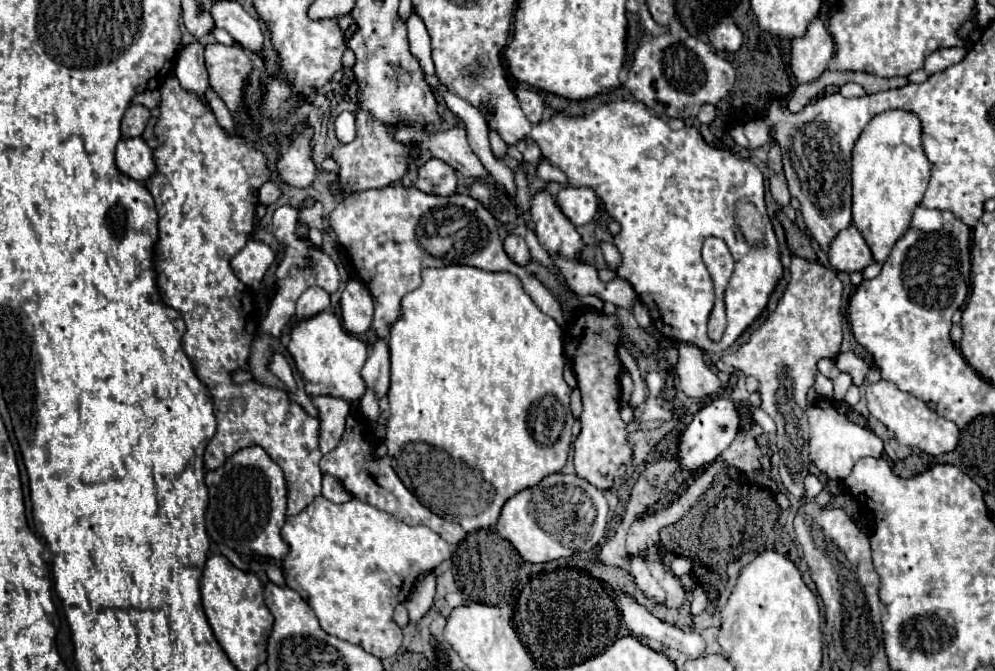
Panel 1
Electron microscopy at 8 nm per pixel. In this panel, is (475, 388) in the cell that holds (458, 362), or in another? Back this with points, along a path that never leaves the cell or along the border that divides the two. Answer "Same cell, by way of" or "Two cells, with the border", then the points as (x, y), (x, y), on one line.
Same cell, by way of (473, 373)

